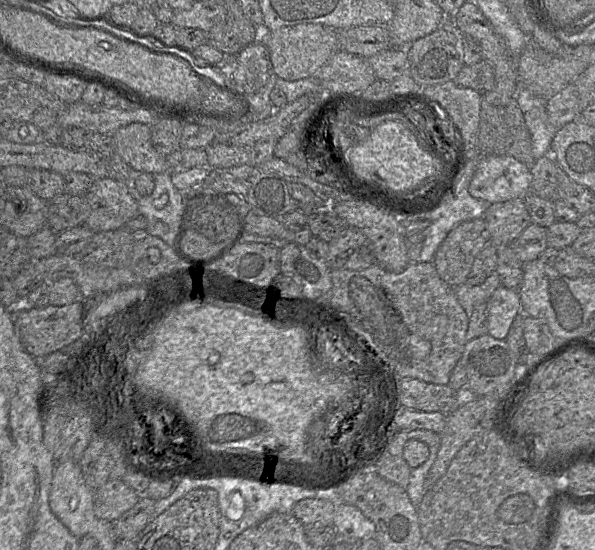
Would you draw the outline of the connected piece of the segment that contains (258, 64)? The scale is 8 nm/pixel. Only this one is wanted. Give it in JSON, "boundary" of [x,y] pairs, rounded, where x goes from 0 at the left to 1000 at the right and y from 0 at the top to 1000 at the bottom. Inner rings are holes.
{"boundary":[[[429,75],[402,98],[378,98],[378,107],[368,113],[376,147],[398,165],[410,169],[422,198],[413,220],[430,220],[457,209],[462,202],[454,173],[464,156],[467,138],[462,135],[450,85],[444,75]]]}

